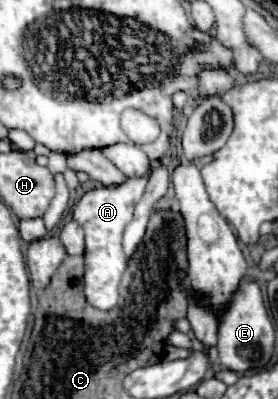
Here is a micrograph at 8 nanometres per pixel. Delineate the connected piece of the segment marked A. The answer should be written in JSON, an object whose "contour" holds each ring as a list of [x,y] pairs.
{"contour":[[[148,176],[128,178],[120,186],[104,186],[86,192],[74,208],[72,218],[82,224],[86,232],[86,300],[98,310],[110,310],[118,302],[118,286],[126,270],[126,254],[122,250],[122,234],[126,224],[132,220],[134,206],[146,190]]]}

